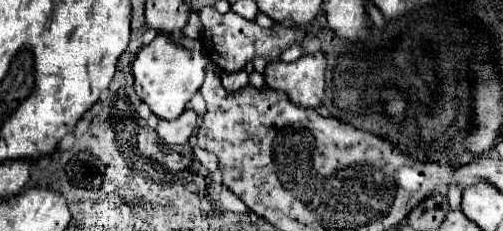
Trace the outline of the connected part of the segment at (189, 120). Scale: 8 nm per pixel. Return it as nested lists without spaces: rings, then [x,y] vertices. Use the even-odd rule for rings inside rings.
[[[186,109],[178,119],[172,119],[172,121],[166,121],[166,119],[160,119],[158,121],[158,135],[164,139],[164,143],[174,143],[174,145],[182,145],[182,143],[188,143],[192,131],[198,127],[196,125],[196,111],[192,109]]]

